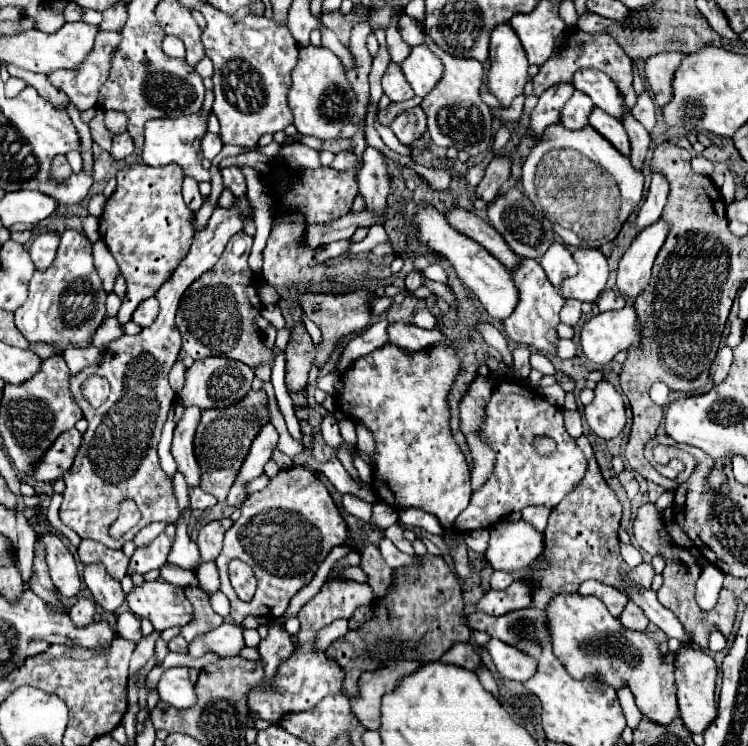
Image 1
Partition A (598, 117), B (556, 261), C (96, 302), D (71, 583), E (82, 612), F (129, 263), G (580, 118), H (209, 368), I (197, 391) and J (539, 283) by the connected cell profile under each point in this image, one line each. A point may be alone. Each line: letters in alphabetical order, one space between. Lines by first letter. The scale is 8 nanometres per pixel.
A
B
C
D
E
F
G
H I
J

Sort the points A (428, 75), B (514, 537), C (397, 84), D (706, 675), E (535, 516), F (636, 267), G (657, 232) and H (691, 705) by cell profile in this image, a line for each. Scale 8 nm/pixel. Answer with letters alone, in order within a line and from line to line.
A
B
C
D H
E
F G

